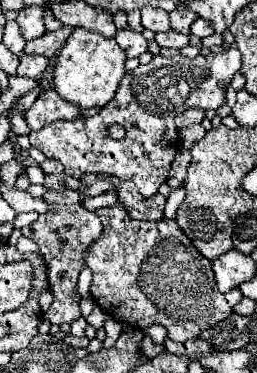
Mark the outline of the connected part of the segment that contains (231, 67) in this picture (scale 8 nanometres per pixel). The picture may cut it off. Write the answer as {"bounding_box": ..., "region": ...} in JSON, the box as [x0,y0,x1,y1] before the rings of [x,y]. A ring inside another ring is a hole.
{"bounding_box":[29,47,241,197],"region":[[[229,47],[227,51],[217,53],[217,55],[213,55],[213,53],[197,55],[193,59],[183,57],[183,55],[153,57],[151,63],[139,65],[135,71],[125,73],[115,97],[97,115],[87,117],[85,123],[83,123],[83,119],[75,119],[75,121],[55,121],[51,125],[45,125],[41,131],[29,133],[31,145],[41,149],[47,159],[61,161],[65,167],[65,173],[73,179],[83,179],[85,173],[109,175],[109,177],[117,177],[117,179],[131,179],[145,197],[151,197],[157,193],[159,185],[167,181],[171,163],[179,149],[178,129],[175,126],[177,113],[187,109],[187,105],[195,105],[195,107],[203,107],[203,109],[217,109],[219,105],[223,105],[225,87],[229,85],[231,77],[239,69],[241,69],[241,53],[237,47]],[[113,123],[125,127],[125,139],[115,141],[109,137],[107,129]]]}

